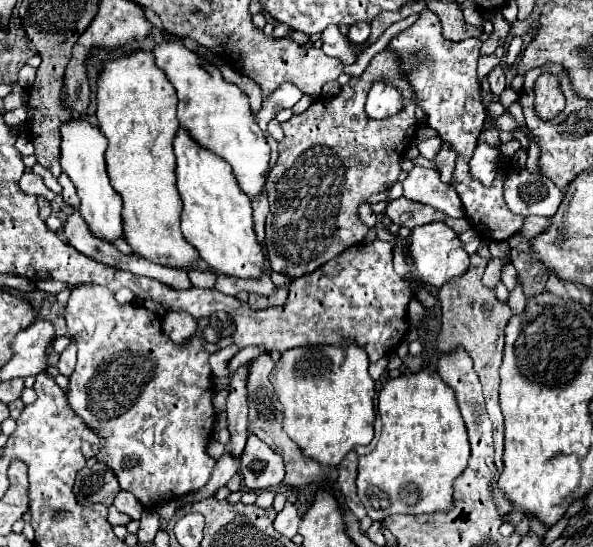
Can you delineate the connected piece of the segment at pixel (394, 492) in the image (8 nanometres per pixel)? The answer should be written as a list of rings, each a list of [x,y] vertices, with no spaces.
[[[436,370],[388,380],[378,394],[382,432],[376,448],[358,458],[358,496],[372,520],[390,514],[432,514],[450,510],[452,484],[470,458],[466,426],[454,390]]]

